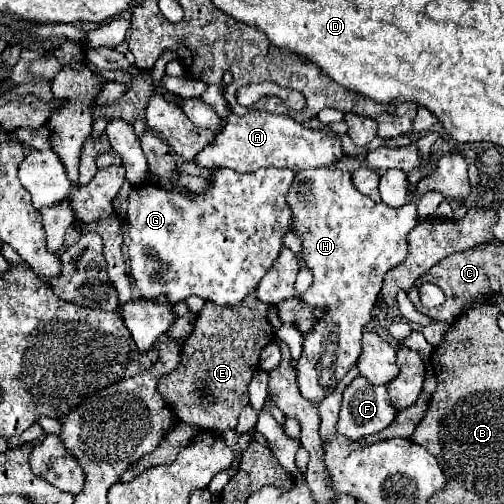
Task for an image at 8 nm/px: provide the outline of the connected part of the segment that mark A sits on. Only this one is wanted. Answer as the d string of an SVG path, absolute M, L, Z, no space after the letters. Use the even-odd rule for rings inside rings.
M251 110L245 116L231 114L225 130L197 154L195 164L201 168L231 168L237 172L253 172L257 168L269 166L299 172L305 168L333 166L341 158L343 158L341 138L335 136L327 126L307 128L289 116Z

